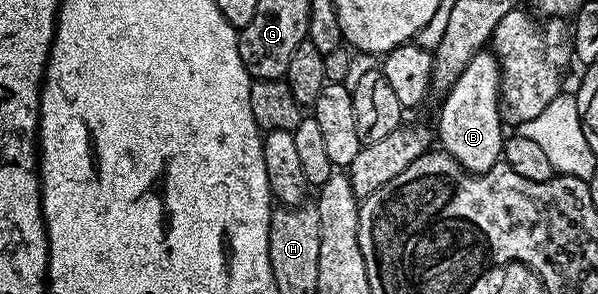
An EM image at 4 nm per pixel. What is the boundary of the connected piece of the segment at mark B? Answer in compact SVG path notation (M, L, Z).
M491 50L476 52L470 65L462 69L462 77L454 81L454 85L443 99L444 104L440 107L440 135L438 131L438 143L442 150L450 157L454 157L454 161L458 161L465 171L474 175L481 175L482 172L490 170L494 164L501 162L506 127L500 117L500 63Z

